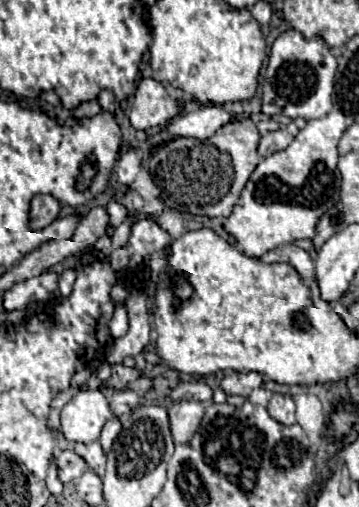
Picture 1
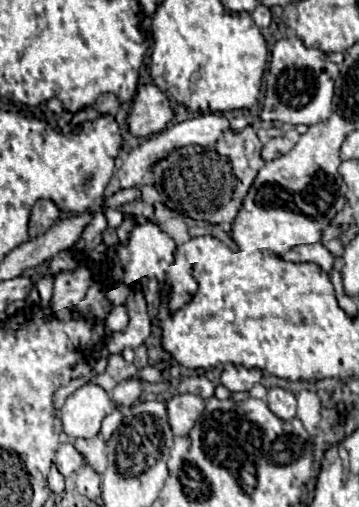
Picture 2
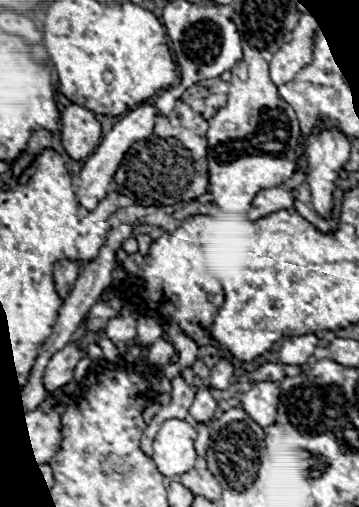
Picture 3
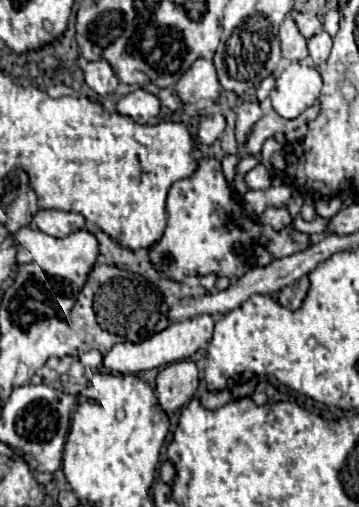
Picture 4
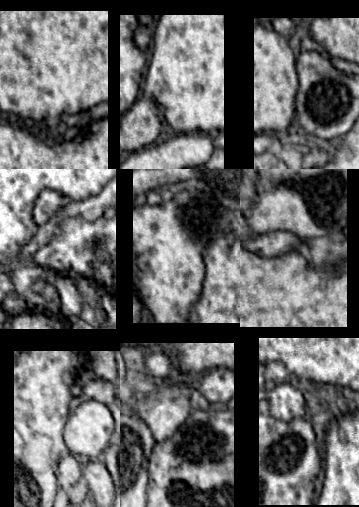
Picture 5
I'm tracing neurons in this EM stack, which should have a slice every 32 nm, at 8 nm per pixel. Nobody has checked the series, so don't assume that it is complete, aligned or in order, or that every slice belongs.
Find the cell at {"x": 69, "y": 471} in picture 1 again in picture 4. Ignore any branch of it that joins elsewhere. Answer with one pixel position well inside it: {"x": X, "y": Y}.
{"x": 318, "y": 45}

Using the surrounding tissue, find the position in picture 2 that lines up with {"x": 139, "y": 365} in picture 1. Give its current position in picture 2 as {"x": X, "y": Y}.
{"x": 139, "y": 360}

